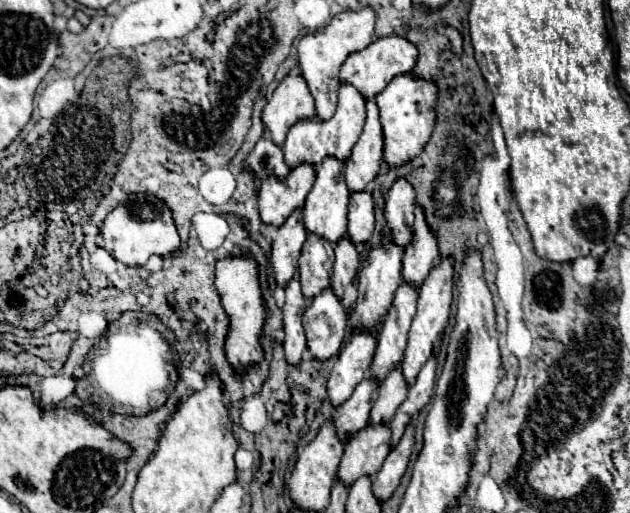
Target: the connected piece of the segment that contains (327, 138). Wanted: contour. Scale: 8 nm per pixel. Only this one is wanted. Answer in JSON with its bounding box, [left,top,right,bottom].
[284,82,366,168]

